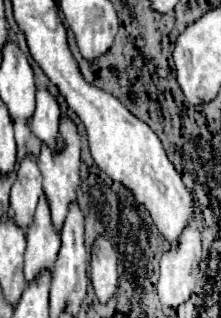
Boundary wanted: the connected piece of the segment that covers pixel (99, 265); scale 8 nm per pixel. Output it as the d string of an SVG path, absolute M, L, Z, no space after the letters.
M96 238L92 246L92 264L90 264L90 280L96 290L100 302L108 302L116 292L118 282L118 258L114 246L108 238Z

